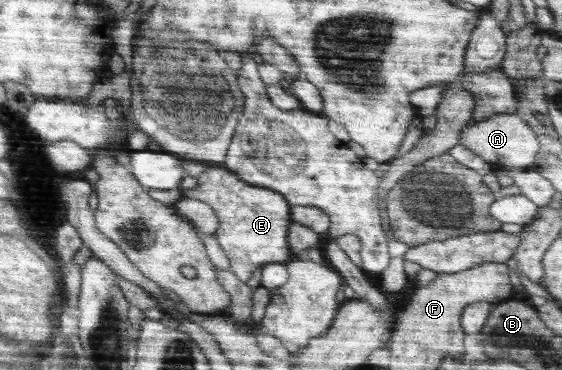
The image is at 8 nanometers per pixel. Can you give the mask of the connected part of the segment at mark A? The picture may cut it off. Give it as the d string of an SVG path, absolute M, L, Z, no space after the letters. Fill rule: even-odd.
M516 113L492 115L463 128L459 144L469 148L492 166L496 172L502 168L527 168L536 160L540 145L536 133Z

